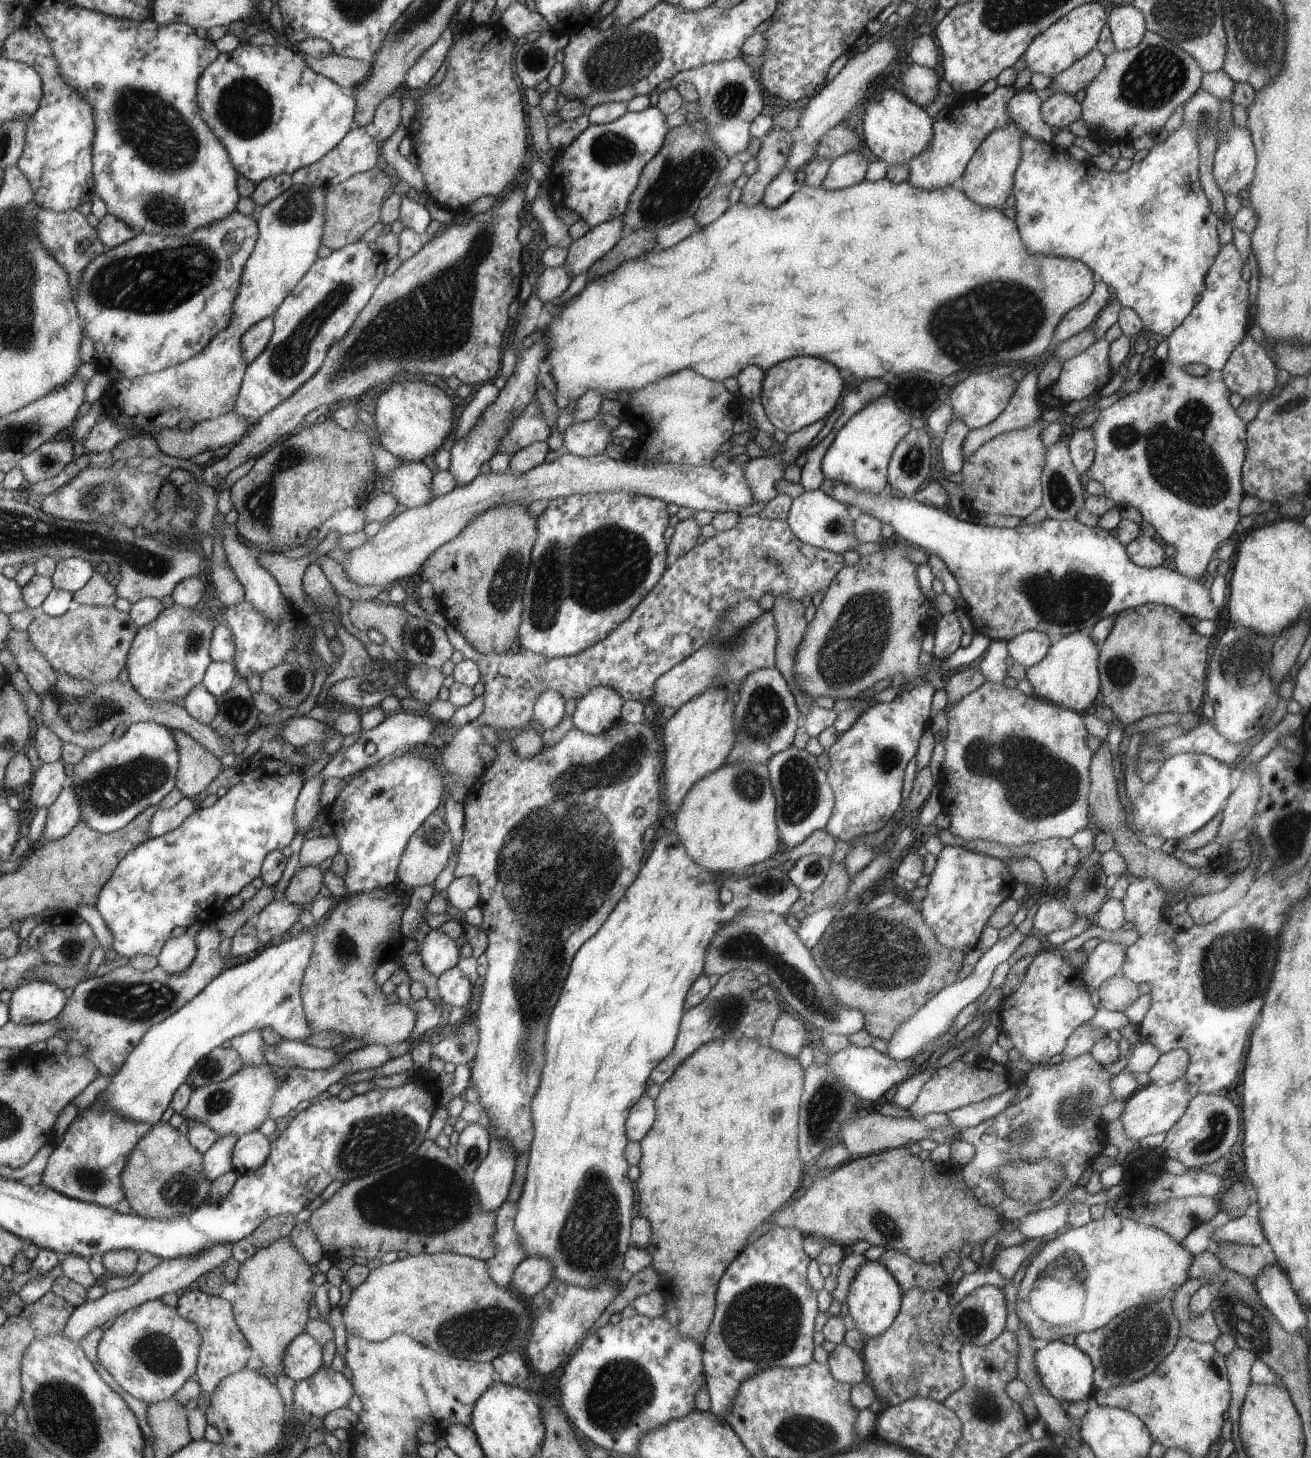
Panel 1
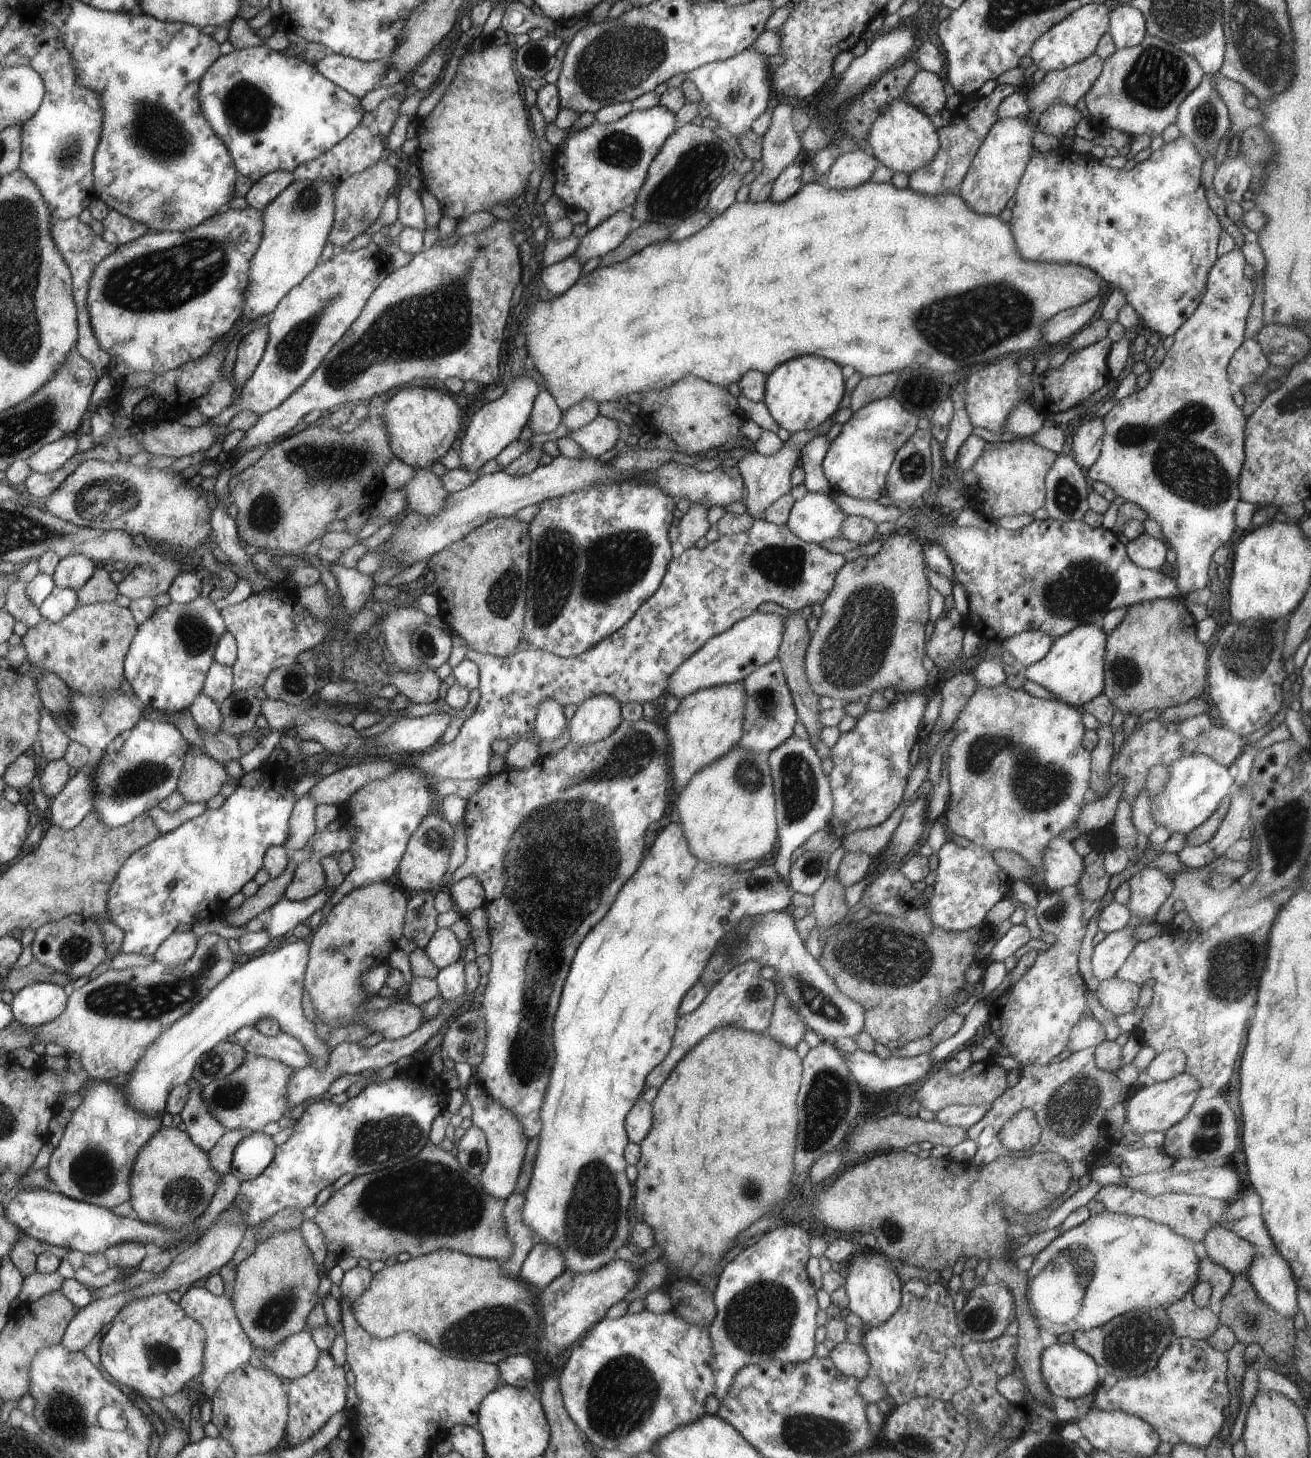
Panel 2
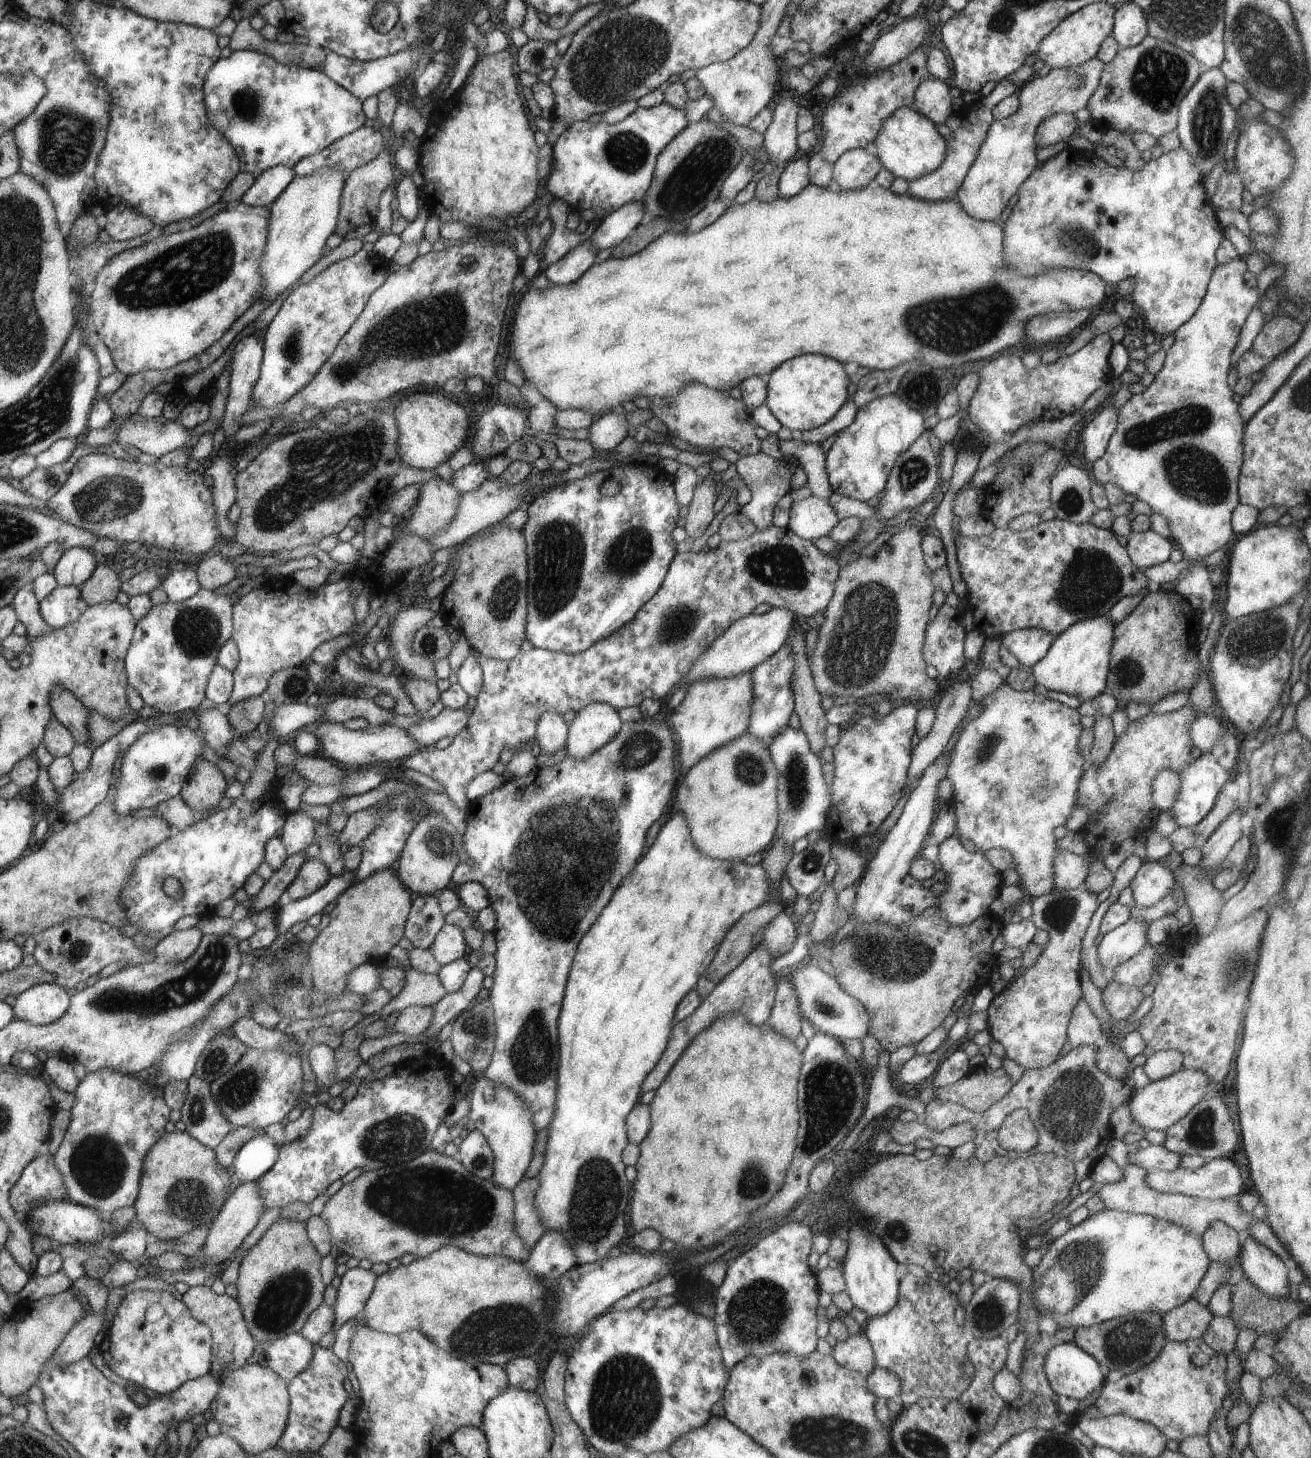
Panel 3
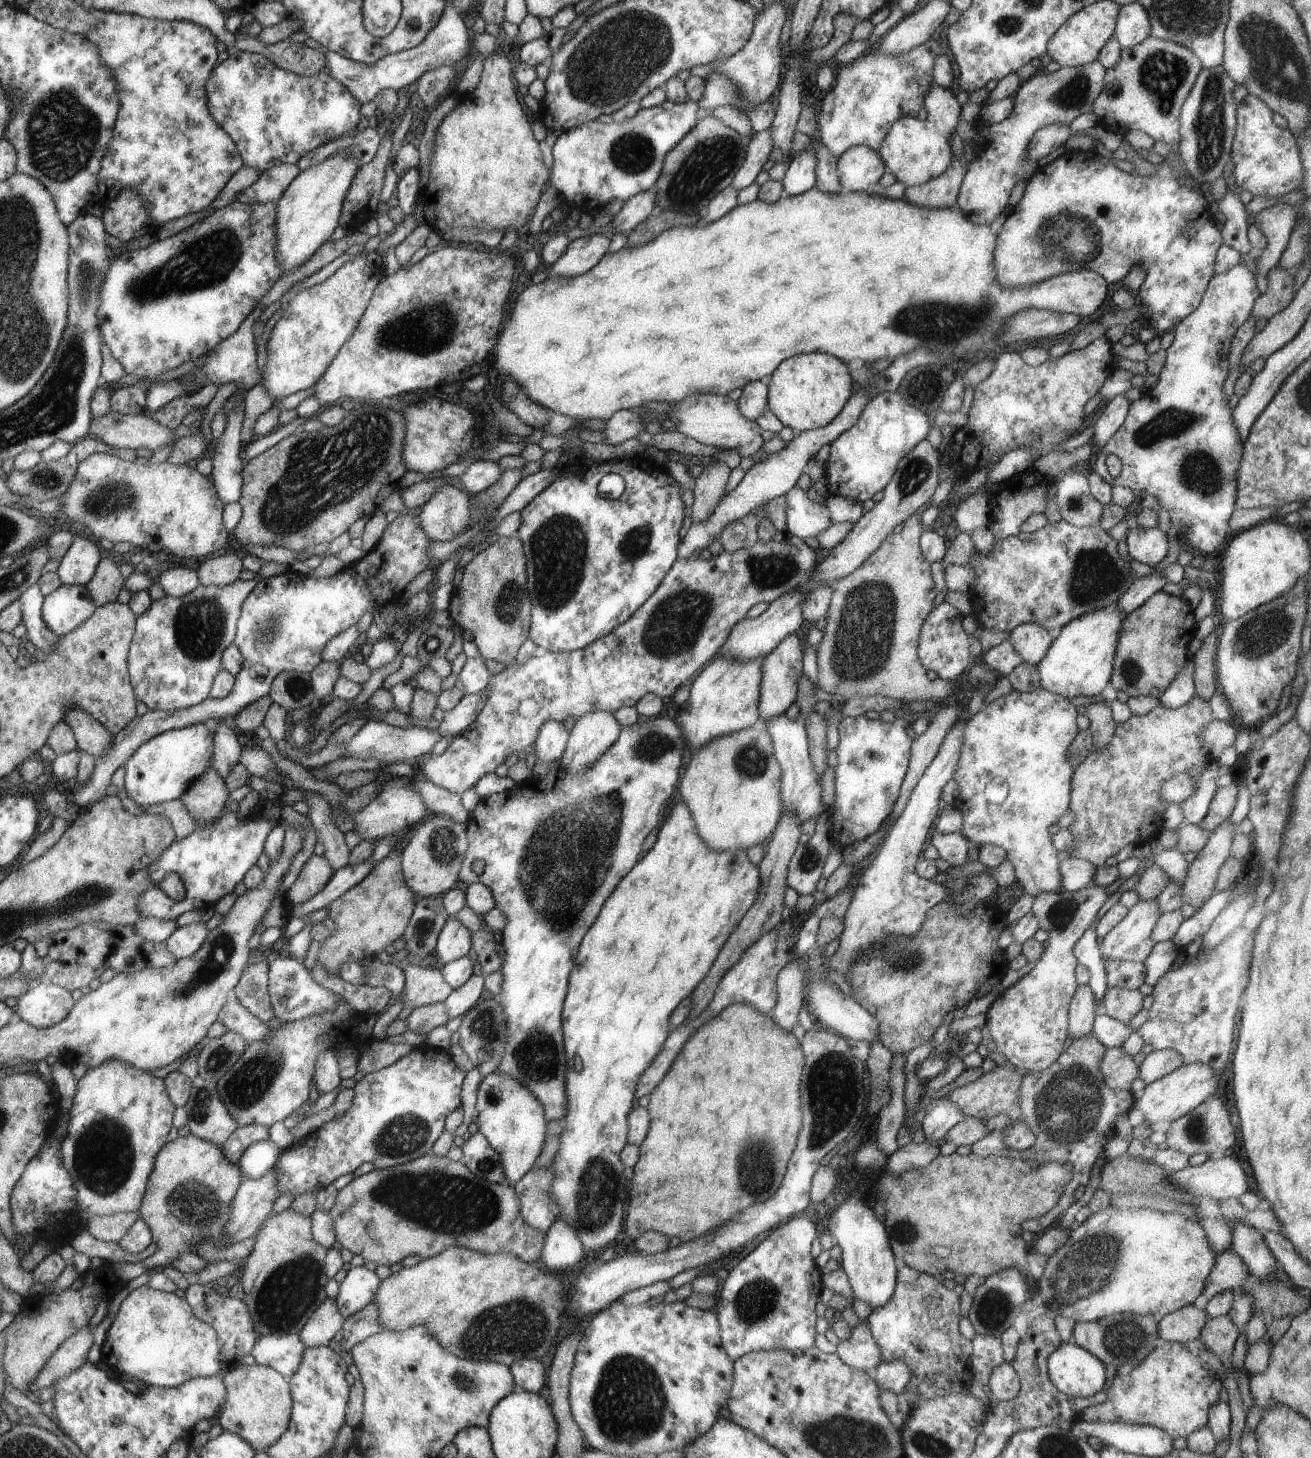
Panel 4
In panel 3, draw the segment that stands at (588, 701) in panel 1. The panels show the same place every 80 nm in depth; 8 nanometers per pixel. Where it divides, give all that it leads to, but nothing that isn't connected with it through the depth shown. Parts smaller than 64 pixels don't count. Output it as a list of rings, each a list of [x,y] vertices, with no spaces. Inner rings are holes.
[[[592,703],[569,726],[565,751],[574,759],[588,758],[622,732],[622,718],[613,706]]]

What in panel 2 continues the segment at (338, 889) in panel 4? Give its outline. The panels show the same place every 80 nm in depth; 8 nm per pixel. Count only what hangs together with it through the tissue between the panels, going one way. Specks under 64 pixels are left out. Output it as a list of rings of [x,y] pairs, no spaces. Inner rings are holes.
[[[326,886],[319,893],[301,901],[291,901],[283,898],[272,908],[270,925],[266,930],[271,937],[289,935],[290,931],[298,924],[308,920],[316,911],[321,911],[326,902],[330,902],[333,888]]]

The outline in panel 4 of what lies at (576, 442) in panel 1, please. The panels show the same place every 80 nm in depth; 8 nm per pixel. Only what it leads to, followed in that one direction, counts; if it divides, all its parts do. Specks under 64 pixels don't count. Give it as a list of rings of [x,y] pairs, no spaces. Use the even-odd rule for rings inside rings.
[[[620,409],[607,420],[602,434],[606,437],[608,444],[618,445],[625,440],[637,437],[645,430],[647,423],[642,415],[629,409]]]

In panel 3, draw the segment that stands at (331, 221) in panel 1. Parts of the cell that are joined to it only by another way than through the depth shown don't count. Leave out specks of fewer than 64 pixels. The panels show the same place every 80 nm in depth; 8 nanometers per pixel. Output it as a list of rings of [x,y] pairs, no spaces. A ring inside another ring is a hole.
[[[384,146],[384,149],[378,153],[378,156],[372,162],[354,169],[348,175],[346,185],[343,188],[343,209],[339,210],[340,230],[336,230],[336,232],[340,232],[344,236],[348,230],[354,230],[354,228],[358,228],[362,224],[373,225],[375,223],[374,218],[376,218],[376,210],[378,210],[378,198],[386,190],[386,186],[390,184],[392,174],[394,174],[394,168],[392,168],[390,152],[388,152],[387,146]]]

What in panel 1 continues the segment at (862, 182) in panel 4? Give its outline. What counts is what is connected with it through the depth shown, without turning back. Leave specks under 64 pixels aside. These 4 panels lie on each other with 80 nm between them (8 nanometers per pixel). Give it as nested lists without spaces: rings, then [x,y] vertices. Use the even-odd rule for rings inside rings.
[[[850,151],[833,160],[823,187],[828,190],[843,189],[861,183],[866,178],[870,160],[862,152]]]

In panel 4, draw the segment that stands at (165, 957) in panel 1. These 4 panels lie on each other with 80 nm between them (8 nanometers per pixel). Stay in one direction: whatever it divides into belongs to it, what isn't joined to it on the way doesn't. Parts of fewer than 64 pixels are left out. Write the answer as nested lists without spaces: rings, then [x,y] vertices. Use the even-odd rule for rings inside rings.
[[[205,919],[199,923],[177,927],[172,935],[165,940],[165,945],[178,960],[183,959],[200,950],[208,933]]]

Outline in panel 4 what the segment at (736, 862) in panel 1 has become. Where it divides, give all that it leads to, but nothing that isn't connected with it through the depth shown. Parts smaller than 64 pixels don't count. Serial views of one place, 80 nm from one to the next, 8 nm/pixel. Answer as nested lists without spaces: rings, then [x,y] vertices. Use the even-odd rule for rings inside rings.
[[[757,725],[723,734],[690,753],[679,791],[713,849],[746,851],[770,838],[782,820],[782,776],[771,734]]]

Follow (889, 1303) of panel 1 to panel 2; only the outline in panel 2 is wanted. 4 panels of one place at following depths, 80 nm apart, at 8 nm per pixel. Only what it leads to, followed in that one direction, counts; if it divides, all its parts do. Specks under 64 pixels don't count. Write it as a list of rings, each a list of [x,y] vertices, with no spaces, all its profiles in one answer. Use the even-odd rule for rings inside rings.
[[[877,1248],[872,1249],[875,1249],[876,1253],[874,1251],[869,1253],[868,1250],[866,1253],[856,1252],[852,1258],[849,1258],[851,1263],[847,1266],[847,1277],[843,1284],[849,1298],[849,1309],[851,1312],[862,1318],[864,1328],[878,1326],[879,1324],[886,1322],[896,1312],[896,1310],[899,1309],[899,1306],[901,1305],[900,1286],[903,1286],[903,1284],[900,1284],[898,1274],[896,1274],[897,1268],[893,1260],[888,1258],[888,1256],[884,1255]]]

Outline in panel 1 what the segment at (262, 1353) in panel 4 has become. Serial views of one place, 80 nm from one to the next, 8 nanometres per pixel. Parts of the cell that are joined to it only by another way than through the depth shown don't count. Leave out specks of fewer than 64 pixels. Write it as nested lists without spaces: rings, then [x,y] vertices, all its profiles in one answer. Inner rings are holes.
[[[306,1332],[299,1334],[291,1342],[284,1356],[286,1375],[296,1383],[311,1377],[323,1365],[323,1357],[320,1342]]]

